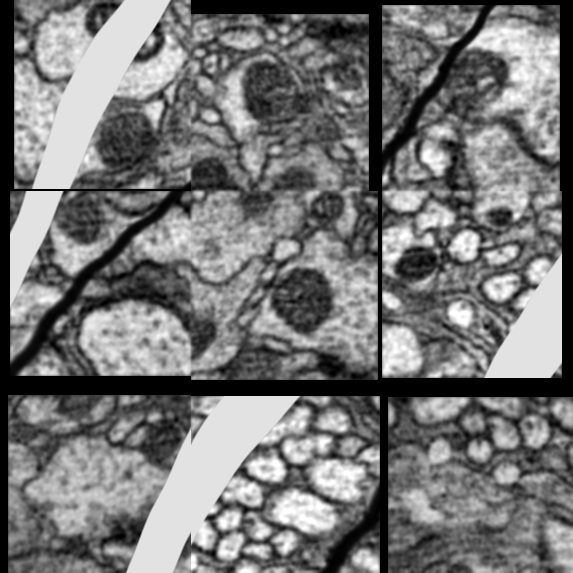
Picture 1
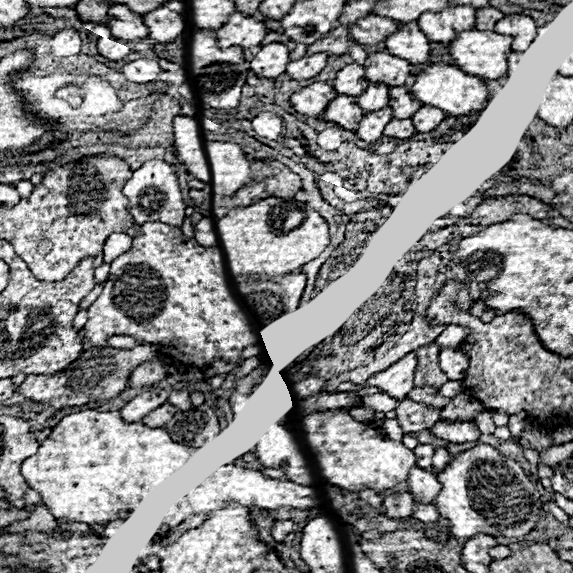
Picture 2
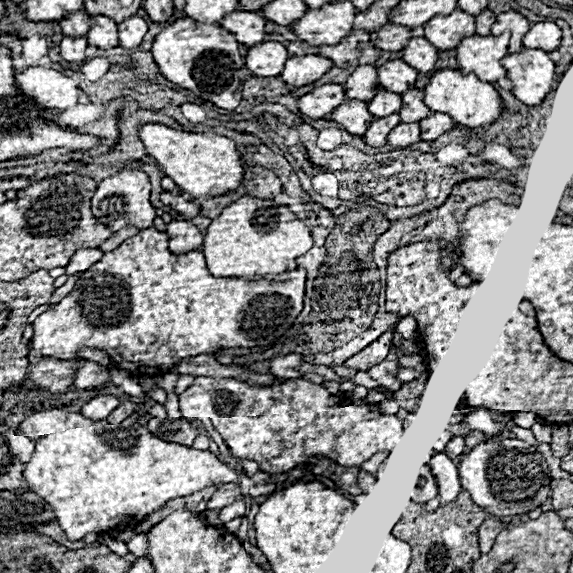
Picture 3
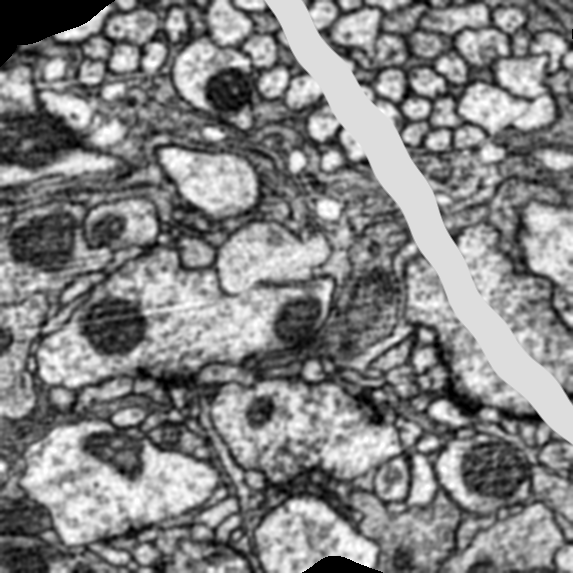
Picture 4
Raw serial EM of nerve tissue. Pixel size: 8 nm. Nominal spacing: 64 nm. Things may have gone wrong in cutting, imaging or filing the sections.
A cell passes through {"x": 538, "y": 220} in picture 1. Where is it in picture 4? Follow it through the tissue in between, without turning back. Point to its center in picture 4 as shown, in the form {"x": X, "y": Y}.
{"x": 421, "y": 45}

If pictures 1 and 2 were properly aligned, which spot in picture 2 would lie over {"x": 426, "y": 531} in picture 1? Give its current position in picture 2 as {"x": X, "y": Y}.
{"x": 48, "y": 122}

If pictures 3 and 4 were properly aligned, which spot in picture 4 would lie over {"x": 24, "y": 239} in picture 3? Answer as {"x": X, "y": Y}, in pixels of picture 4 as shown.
{"x": 15, "y": 262}

